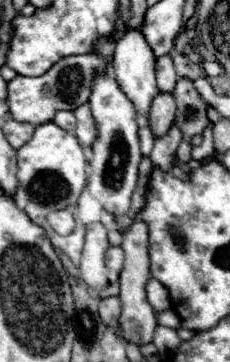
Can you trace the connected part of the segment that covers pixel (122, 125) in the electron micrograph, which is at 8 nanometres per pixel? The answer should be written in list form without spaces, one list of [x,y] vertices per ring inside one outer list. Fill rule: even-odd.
[[[112,68],[106,72],[96,72],[92,78],[92,92],[88,98],[88,104],[92,108],[92,116],[98,128],[98,138],[88,150],[88,162],[90,162],[90,176],[88,176],[88,188],[90,194],[116,216],[118,224],[128,230],[132,224],[128,220],[130,210],[130,196],[134,192],[136,180],[138,180],[138,164],[142,160],[140,154],[140,138],[138,138],[138,112],[134,104],[128,100],[128,96],[120,90]]]

